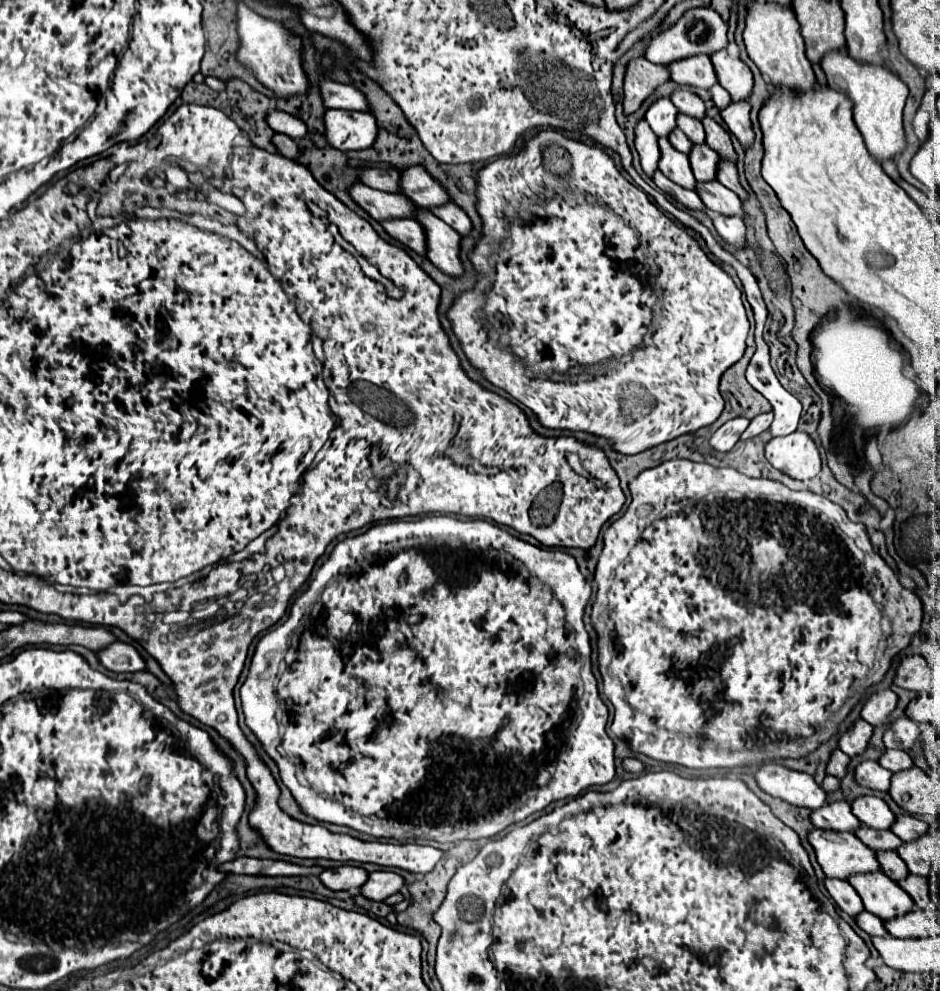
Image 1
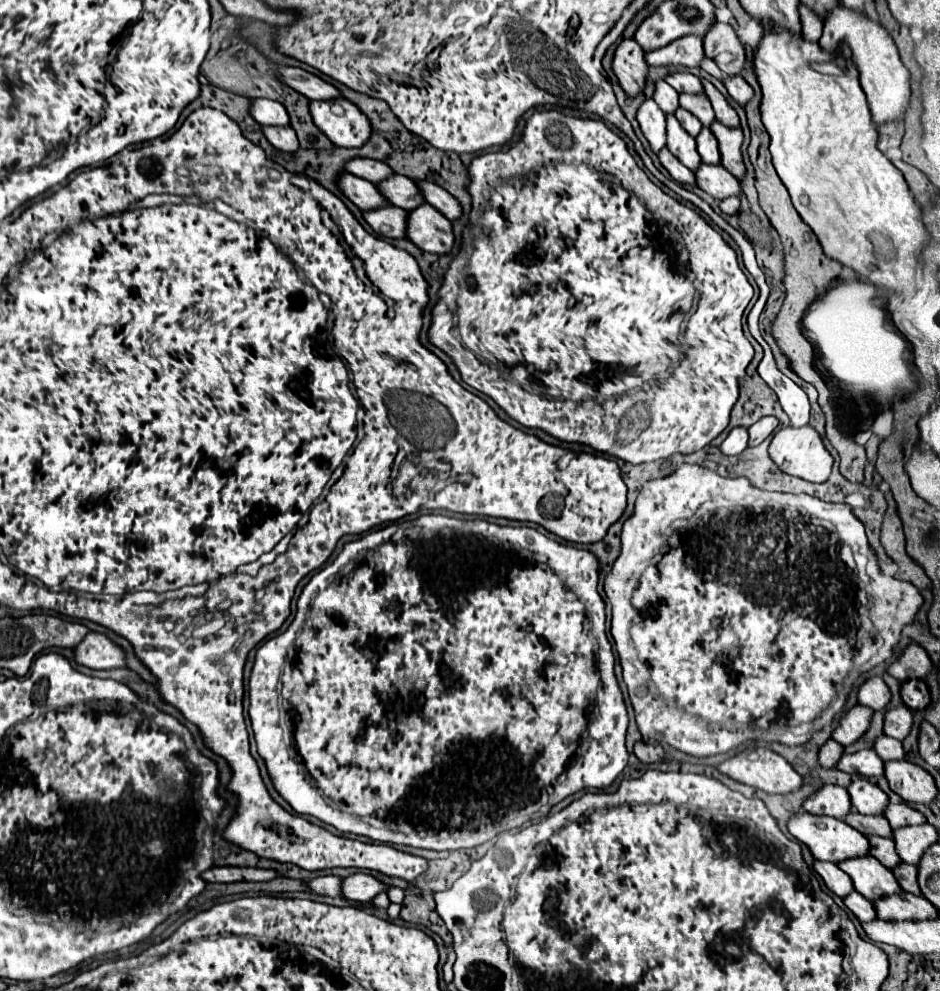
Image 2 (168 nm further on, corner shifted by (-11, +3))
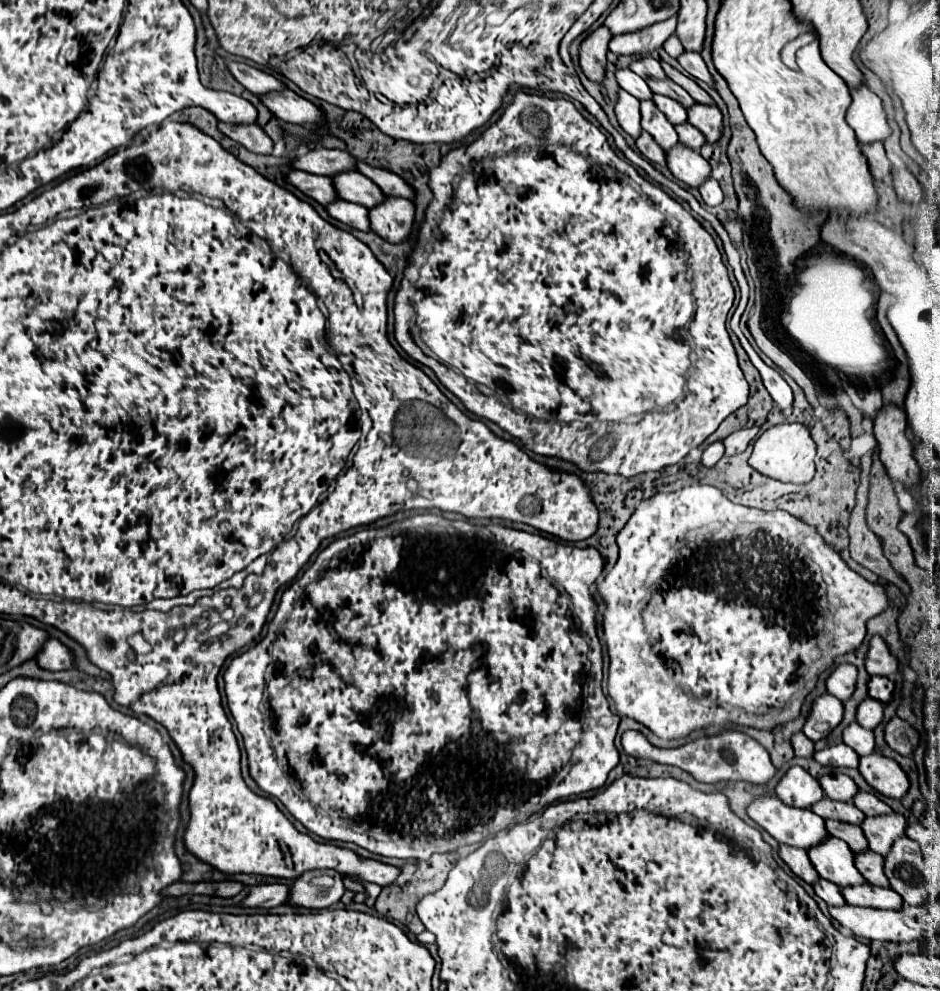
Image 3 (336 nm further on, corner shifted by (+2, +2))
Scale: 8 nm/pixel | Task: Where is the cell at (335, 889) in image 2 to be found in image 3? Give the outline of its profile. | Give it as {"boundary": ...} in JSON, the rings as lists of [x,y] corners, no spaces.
{"boundary":[[[272,883],[272,885],[256,885],[250,889],[248,897],[242,901],[242,905],[246,907],[276,907],[286,903],[286,899],[290,897],[290,885],[282,885],[282,883]]]}

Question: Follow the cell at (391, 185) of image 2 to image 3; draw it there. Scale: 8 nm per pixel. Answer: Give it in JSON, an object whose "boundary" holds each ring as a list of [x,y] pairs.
{"boundary":[[[354,171],[354,173],[342,173],[334,179],[334,187],[338,191],[338,197],[350,203],[364,205],[368,209],[376,207],[386,199],[386,195],[374,185],[374,181],[366,179],[366,175]]]}

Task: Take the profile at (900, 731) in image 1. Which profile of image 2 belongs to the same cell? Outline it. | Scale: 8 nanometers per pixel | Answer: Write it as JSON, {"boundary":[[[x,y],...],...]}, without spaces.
{"boundary":[[[897,706],[885,712],[885,722],[883,722],[883,732],[891,738],[903,740],[913,726],[913,716],[907,706]]]}

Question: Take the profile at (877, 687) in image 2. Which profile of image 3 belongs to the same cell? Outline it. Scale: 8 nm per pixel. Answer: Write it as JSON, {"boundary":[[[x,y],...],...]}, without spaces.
{"boundary":[[[838,665],[834,673],[826,679],[828,693],[838,697],[840,701],[848,701],[856,689],[856,679],[858,679],[858,669],[854,665]]]}

